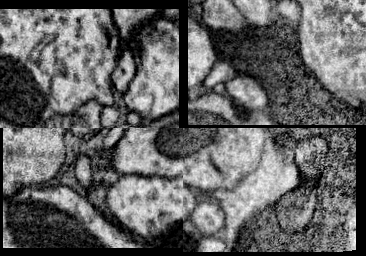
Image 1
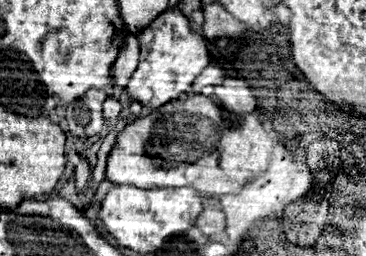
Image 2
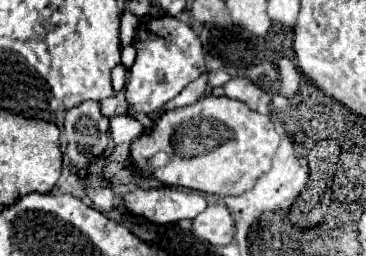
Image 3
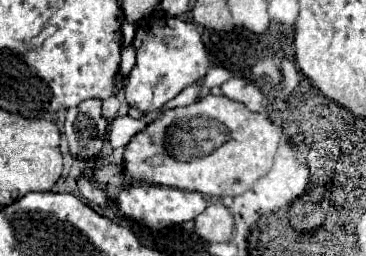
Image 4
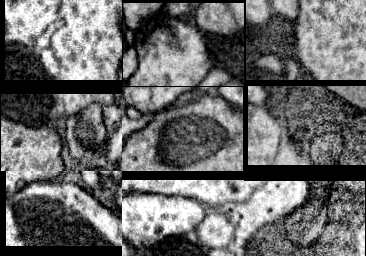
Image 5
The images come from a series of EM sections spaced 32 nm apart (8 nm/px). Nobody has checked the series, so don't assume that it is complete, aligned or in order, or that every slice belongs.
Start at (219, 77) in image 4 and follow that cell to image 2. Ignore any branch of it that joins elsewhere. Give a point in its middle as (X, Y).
(212, 76)

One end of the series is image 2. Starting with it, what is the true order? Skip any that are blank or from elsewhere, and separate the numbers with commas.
2, 1, 5, 4, 3

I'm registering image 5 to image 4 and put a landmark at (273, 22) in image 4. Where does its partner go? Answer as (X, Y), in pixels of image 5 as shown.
(274, 16)

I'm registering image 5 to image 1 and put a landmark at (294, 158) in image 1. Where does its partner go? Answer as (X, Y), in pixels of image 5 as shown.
(309, 154)

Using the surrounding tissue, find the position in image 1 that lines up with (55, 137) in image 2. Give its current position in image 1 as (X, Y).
(55, 129)

